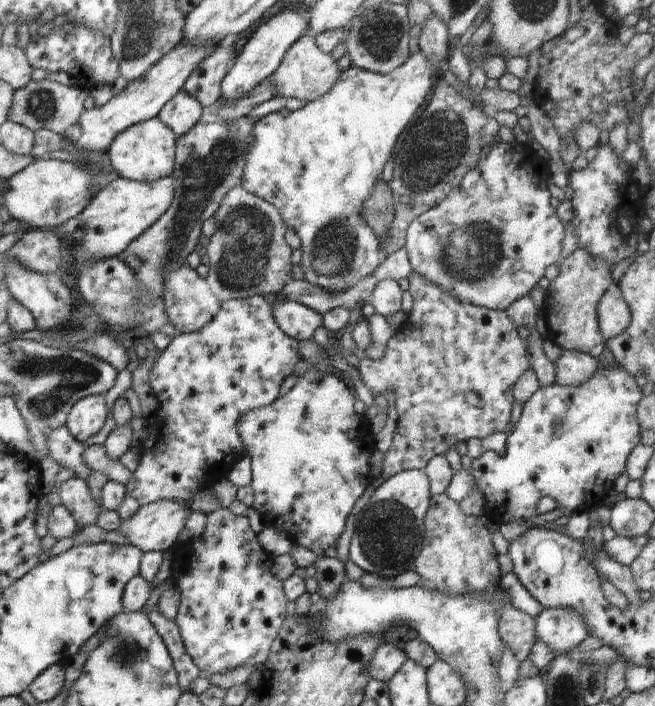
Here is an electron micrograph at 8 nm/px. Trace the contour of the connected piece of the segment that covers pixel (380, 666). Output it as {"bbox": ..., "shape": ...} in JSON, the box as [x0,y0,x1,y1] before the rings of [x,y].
{"bbox":[367,642,406,683],"shape":[[[382,642],[367,668],[369,675],[380,682],[388,683],[406,659],[405,652],[396,645]]]}

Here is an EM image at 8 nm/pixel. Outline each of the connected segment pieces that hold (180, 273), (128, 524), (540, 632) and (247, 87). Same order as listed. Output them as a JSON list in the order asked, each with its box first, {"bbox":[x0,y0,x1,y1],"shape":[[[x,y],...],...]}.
[{"bbox":[162,264,221,333],"shape":[[[187,264],[179,269],[165,269],[165,294],[162,298],[164,302],[164,310],[166,311],[169,322],[175,326],[176,333],[194,333],[204,328],[218,314],[221,303],[214,296],[208,281],[200,277],[194,269],[191,269]]]},{"bbox":[121,500,191,551],"shape":[[[159,500],[142,505],[127,521],[121,520],[123,533],[132,545],[146,551],[168,551],[178,548],[179,534],[191,512],[175,500]]]},{"bbox":[535,607,589,654],"shape":[[[552,607],[535,616],[535,640],[549,646],[556,654],[576,649],[589,634],[587,625],[572,609]]]},{"bbox":[221,9,309,101],"shape":[[[283,9],[272,16],[265,24],[262,24],[248,39],[247,43],[240,50],[226,76],[221,82],[222,99],[233,101],[244,98],[252,88],[264,80],[268,80],[271,74],[280,66],[285,52],[301,36],[308,34],[309,22],[307,13],[302,9]]]}]

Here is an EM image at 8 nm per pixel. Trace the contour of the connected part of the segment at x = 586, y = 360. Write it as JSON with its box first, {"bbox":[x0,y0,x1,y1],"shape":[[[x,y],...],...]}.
{"bbox":[553,351,598,386],"shape":[[[559,351],[553,361],[556,369],[555,382],[559,385],[578,386],[598,368],[598,360],[580,351]]]}

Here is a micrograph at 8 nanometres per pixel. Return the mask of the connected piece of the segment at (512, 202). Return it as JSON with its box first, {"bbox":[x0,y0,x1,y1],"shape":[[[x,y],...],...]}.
{"bbox":[404,141,565,311],"shape":[[[500,141],[498,144],[492,146],[492,150],[490,150],[488,156],[483,160],[479,160],[476,166],[468,174],[465,174],[464,178],[461,178],[460,186],[452,189],[444,197],[444,200],[440,201],[440,204],[423,212],[407,226],[404,248],[406,249],[413,272],[422,276],[425,281],[430,281],[442,287],[447,293],[450,293],[460,301],[466,301],[473,305],[489,309],[505,311],[515,300],[528,295],[530,290],[538,285],[540,278],[544,276],[546,267],[554,264],[554,262],[559,262],[562,239],[565,233],[565,223],[558,218],[556,209],[553,209],[552,204],[550,204],[552,198],[550,191],[548,191],[548,185],[550,183],[549,174],[548,157],[542,154],[536,146],[518,143],[516,141],[511,144]]]}

